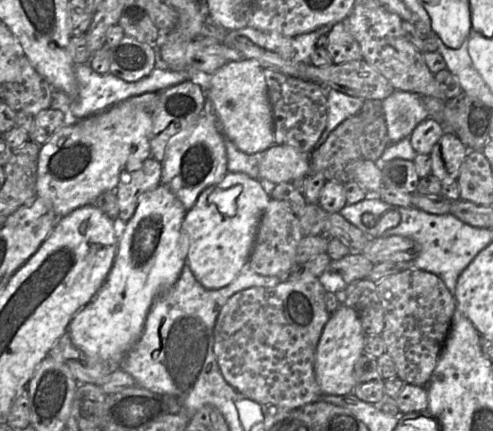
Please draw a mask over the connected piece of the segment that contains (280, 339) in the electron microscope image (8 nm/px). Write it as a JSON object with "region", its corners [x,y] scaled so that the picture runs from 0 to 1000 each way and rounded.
{"region":[[[635,638],[568,652],[556,666],[509,666],[477,680],[450,712],[434,759],[432,814],[456,884],[523,937],[602,949],[655,919],[637,861],[639,817],[669,738],[659,705],[663,673]]]}

